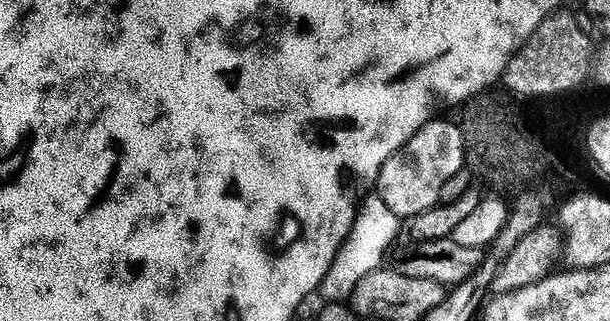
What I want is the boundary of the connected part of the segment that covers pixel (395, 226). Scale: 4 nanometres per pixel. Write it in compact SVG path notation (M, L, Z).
M370 193L364 196L360 204L357 220L347 237L347 241L339 249L331 269L327 273L325 283L337 286L338 300L352 300L355 289L359 289L359 281L370 273L382 270L385 254L392 247L401 231L402 216L399 216L389 207L387 201L381 199L380 194Z

